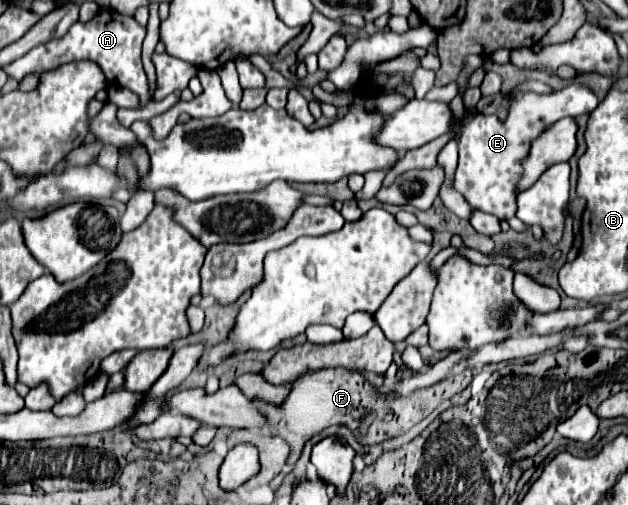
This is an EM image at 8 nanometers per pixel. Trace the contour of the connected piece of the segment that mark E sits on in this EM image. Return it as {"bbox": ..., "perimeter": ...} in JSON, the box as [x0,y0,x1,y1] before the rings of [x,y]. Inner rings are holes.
{"bbox":[452,83,598,221],"perimeter":[[[572,83],[556,93],[548,93],[548,95],[540,95],[540,93],[524,93],[522,97],[518,97],[512,107],[510,107],[510,117],[506,121],[498,121],[494,115],[476,115],[470,117],[468,111],[464,115],[462,121],[458,121],[456,125],[456,135],[460,133],[458,139],[458,151],[460,151],[460,159],[458,159],[457,168],[454,175],[454,183],[452,187],[456,191],[460,191],[466,201],[470,201],[470,205],[474,205],[476,209],[490,213],[502,221],[514,217],[514,209],[516,209],[516,195],[514,195],[514,181],[518,181],[518,173],[522,173],[520,167],[520,159],[526,157],[526,149],[530,145],[530,141],[542,133],[542,129],[546,129],[548,125],[552,125],[554,121],[562,119],[562,117],[578,117],[584,113],[592,113],[598,105],[598,97],[594,95],[594,91],[584,85],[584,83]]]}

